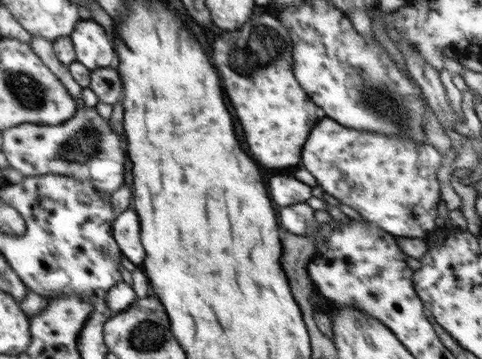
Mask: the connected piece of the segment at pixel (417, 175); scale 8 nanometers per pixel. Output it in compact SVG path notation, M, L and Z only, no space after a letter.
M321 119L309 133L303 147L303 167L317 179L325 193L333 195L340 203L353 207L363 219L377 223L379 228L395 237L421 238L430 240L430 234L438 228L435 225L437 205L441 200L439 180L436 177L442 155L426 141L411 141L403 137L373 135L369 131L347 129L333 119Z

